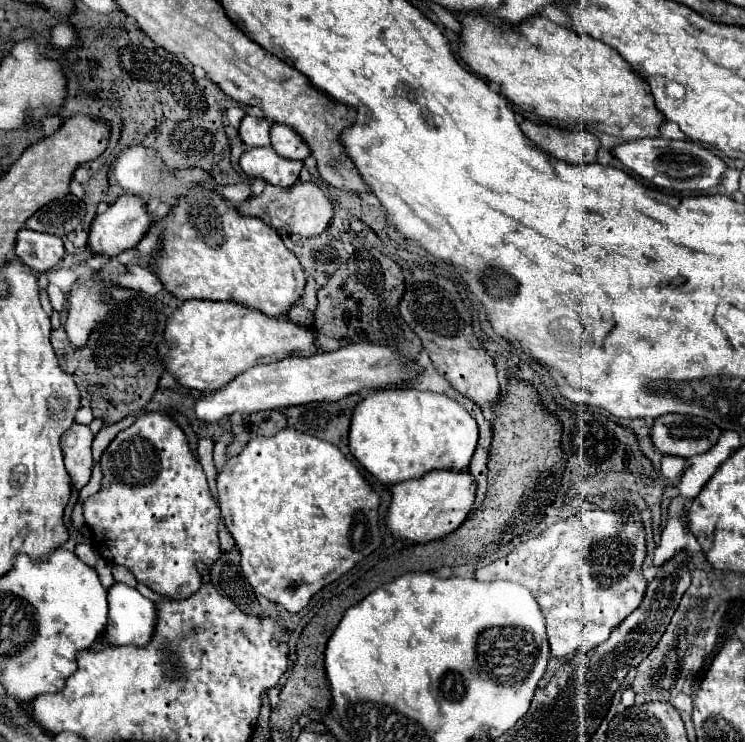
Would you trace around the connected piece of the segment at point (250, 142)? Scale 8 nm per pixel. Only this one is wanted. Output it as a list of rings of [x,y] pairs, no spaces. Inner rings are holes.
[[[245,116],[241,120],[241,126],[239,126],[241,140],[249,148],[253,148],[253,146],[271,146],[269,130],[271,130],[269,120],[267,118],[255,118],[255,116]]]

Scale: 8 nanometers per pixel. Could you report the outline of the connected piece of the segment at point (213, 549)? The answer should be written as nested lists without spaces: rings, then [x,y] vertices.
[[[147,412],[137,418],[127,430],[119,432],[101,456],[103,488],[89,496],[83,504],[85,522],[91,530],[97,528],[97,552],[109,564],[127,566],[137,582],[149,586],[153,592],[171,598],[185,600],[193,596],[201,586],[201,574],[195,564],[201,560],[207,566],[219,556],[217,526],[221,522],[219,506],[211,498],[201,464],[195,460],[185,432],[175,420],[161,412]]]

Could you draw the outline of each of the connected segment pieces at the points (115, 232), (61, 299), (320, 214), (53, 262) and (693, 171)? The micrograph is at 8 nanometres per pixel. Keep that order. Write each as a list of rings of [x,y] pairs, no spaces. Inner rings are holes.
[[[121,196],[117,198],[115,204],[111,204],[103,214],[97,214],[91,230],[89,230],[89,240],[87,240],[87,248],[91,254],[107,254],[107,256],[117,256],[129,248],[135,248],[141,238],[145,236],[145,232],[151,228],[153,220],[147,214],[147,208],[143,204],[141,198],[137,196]]]
[[[49,283],[46,292],[50,300],[51,306],[55,311],[63,310],[66,301],[64,293],[55,284]]]
[[[295,182],[291,188],[279,188],[279,186],[267,184],[261,196],[241,202],[237,206],[237,210],[245,216],[261,218],[265,224],[273,226],[279,234],[283,234],[283,230],[285,230],[289,234],[301,234],[305,238],[321,234],[329,226],[329,220],[333,218],[333,202],[313,182]]]
[[[21,228],[17,234],[15,256],[25,266],[39,270],[39,272],[47,272],[63,260],[65,248],[63,248],[63,240],[59,236],[39,234],[29,228]]]
[[[641,138],[613,148],[613,154],[641,178],[669,190],[669,192],[707,192],[719,186],[727,164],[709,148],[693,140],[667,140],[667,138]]]

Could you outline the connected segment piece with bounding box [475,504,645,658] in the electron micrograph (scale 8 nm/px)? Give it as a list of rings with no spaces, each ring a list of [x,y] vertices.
[[[635,504],[627,512],[579,512],[523,542],[509,556],[477,570],[477,580],[511,580],[527,586],[547,620],[551,654],[555,658],[589,652],[641,604],[645,582],[641,564],[645,540]]]

